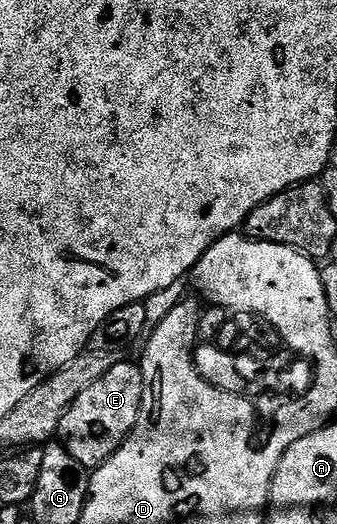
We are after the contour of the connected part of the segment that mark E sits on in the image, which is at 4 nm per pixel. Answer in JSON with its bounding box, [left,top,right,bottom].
[57,361,144,468]

